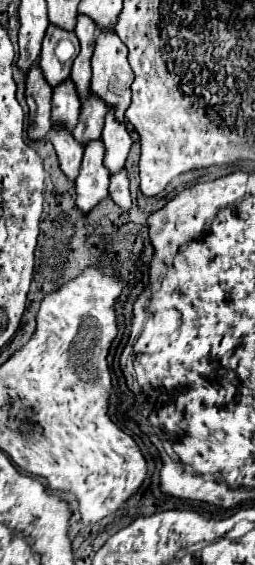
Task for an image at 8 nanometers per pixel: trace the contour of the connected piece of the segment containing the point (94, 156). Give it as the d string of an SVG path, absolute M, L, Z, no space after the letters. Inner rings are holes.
M91 140L85 146L81 172L75 180L75 184L77 184L77 206L81 212L89 212L93 206L97 206L107 196L111 174L105 168L103 158L105 158L103 140Z

